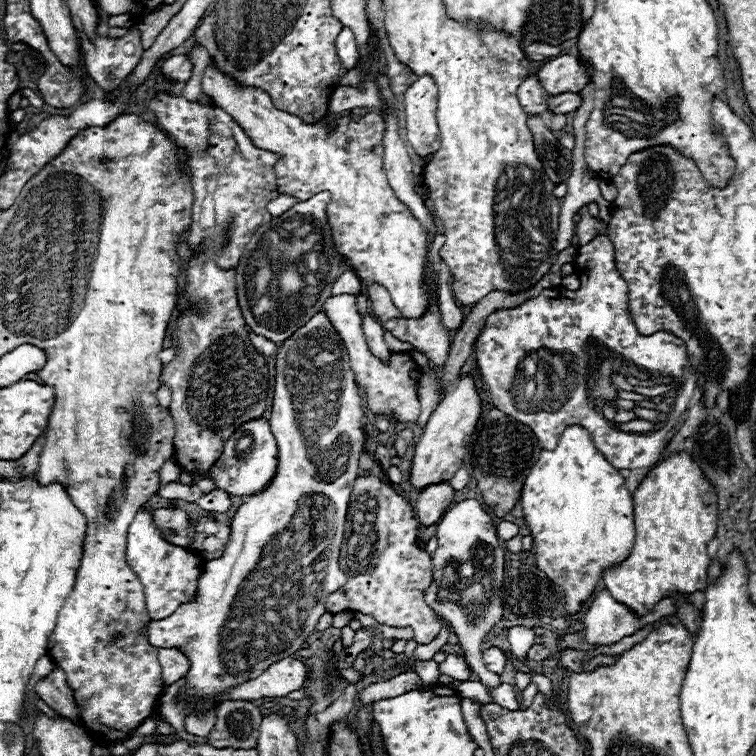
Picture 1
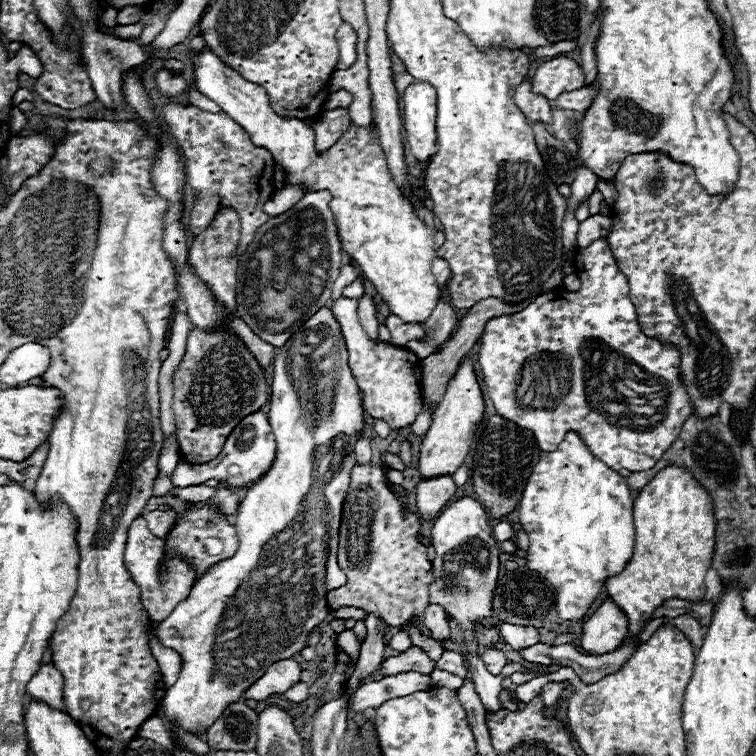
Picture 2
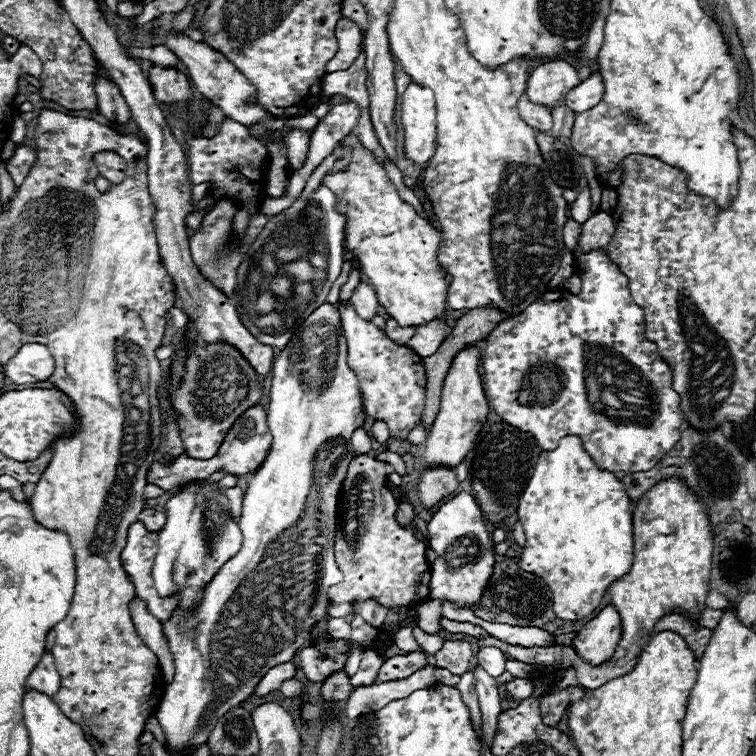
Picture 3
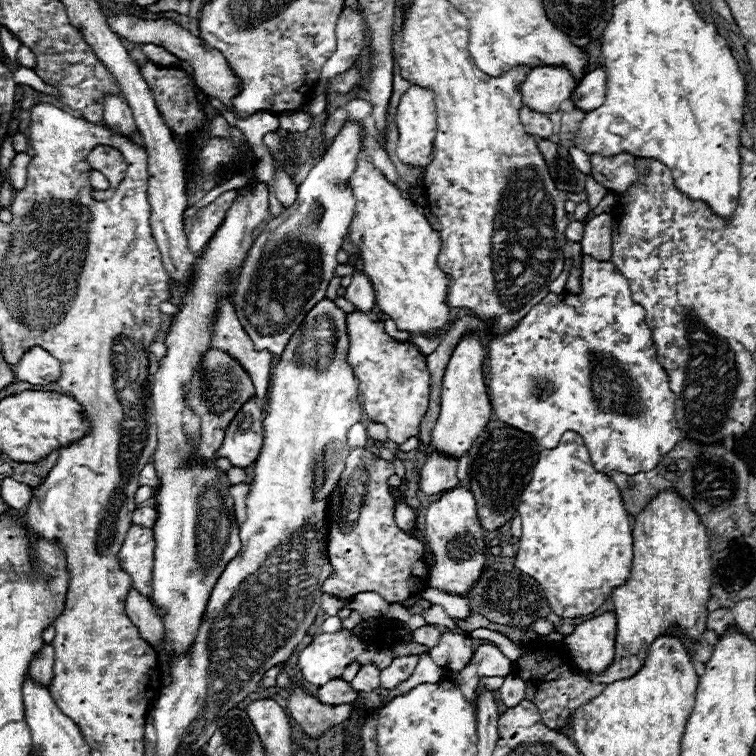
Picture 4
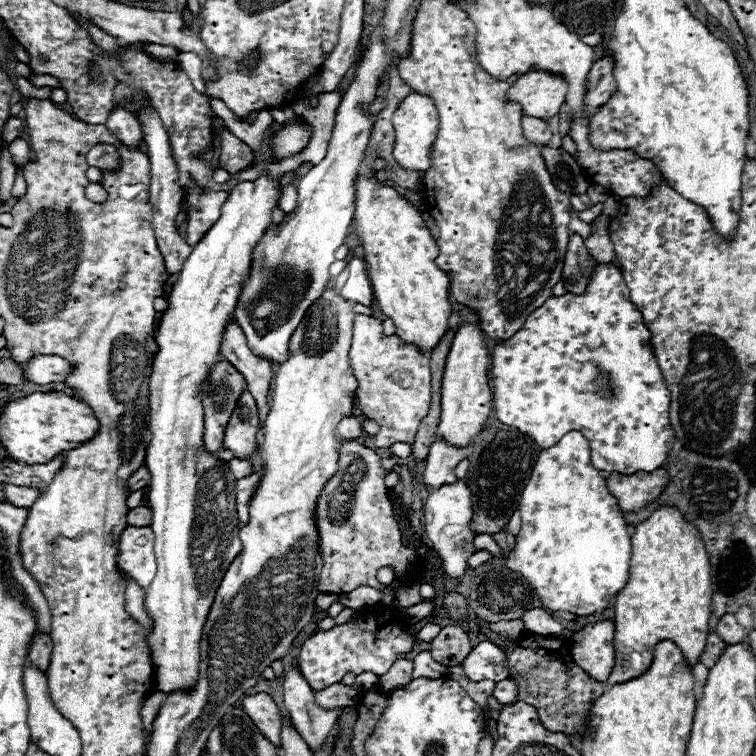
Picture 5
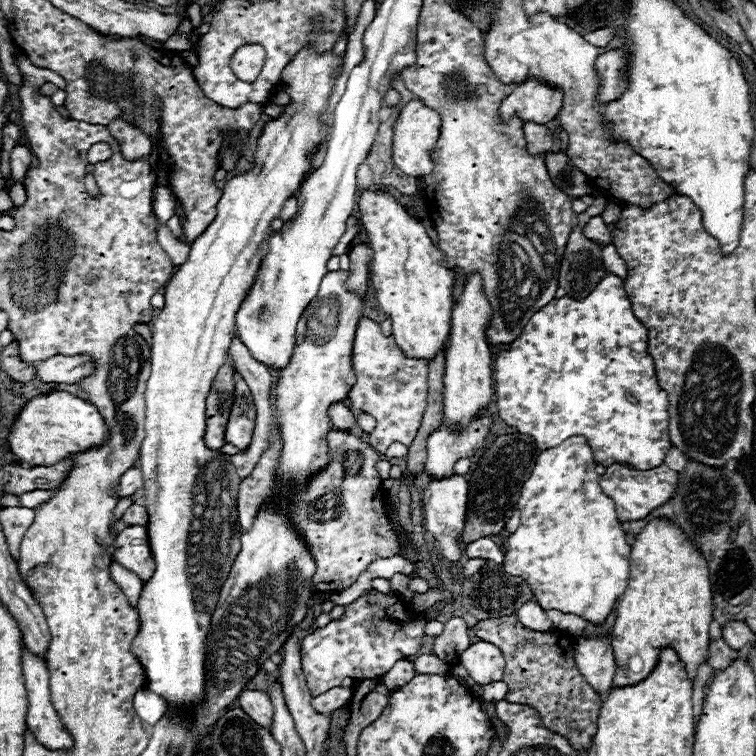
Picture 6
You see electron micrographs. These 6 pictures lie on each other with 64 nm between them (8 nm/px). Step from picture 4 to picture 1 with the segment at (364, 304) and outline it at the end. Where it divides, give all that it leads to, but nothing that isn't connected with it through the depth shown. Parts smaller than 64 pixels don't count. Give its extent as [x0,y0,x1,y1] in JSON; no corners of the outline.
[362,314,390,360]

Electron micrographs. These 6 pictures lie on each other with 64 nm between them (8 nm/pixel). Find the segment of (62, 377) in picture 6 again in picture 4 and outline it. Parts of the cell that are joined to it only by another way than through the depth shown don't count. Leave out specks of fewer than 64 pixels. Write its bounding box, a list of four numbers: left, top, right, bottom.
[12,348,60,384]

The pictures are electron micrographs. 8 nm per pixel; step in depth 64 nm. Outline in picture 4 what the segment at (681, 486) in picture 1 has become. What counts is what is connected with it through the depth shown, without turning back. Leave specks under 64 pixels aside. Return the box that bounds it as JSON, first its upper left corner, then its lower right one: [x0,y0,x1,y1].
[468,488,712,684]

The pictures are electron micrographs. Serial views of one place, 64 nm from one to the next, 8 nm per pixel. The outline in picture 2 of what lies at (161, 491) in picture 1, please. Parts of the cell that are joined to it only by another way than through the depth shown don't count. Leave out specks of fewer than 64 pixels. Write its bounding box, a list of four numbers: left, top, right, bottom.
[168,482,226,502]

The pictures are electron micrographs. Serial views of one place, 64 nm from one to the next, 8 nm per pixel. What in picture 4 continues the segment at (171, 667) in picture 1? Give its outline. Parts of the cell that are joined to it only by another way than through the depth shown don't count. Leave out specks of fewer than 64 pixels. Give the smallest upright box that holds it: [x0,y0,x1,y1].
[126,590,164,652]

